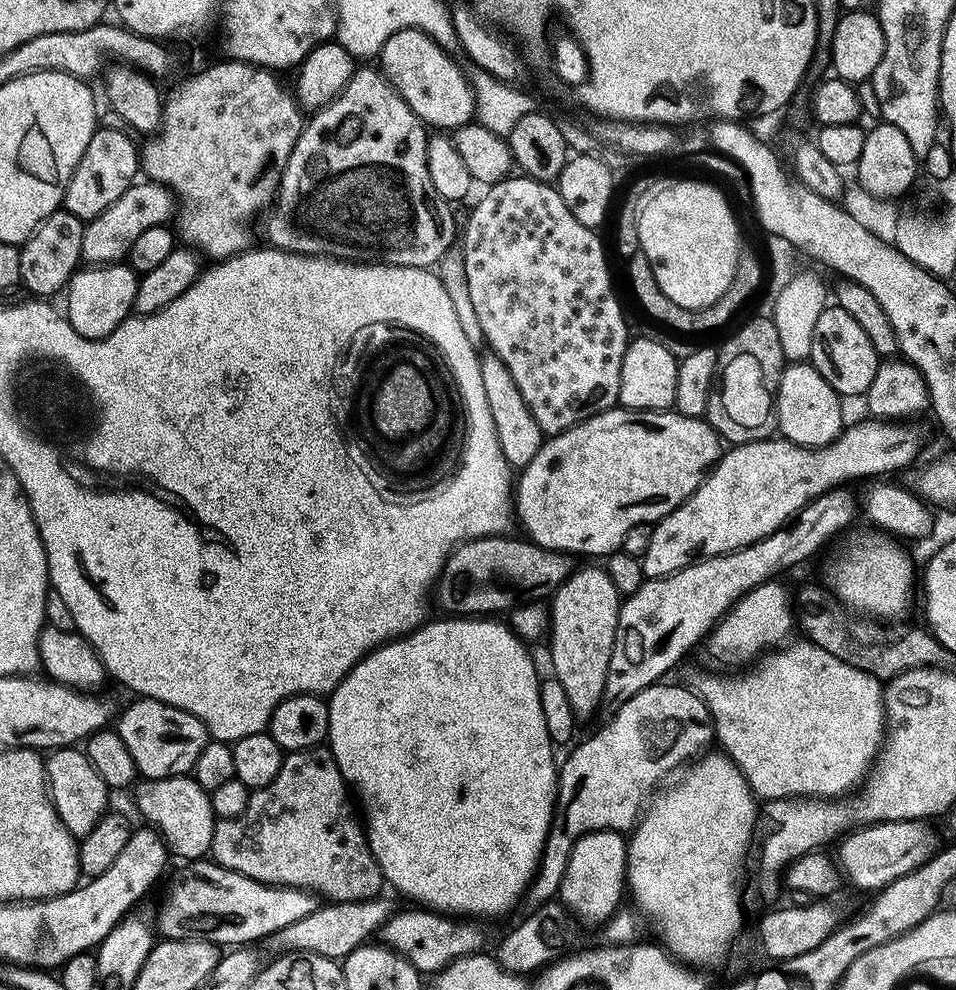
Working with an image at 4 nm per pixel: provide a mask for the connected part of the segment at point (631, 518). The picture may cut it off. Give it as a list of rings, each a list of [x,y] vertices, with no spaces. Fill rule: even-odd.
[[[615,406],[604,412],[594,413],[588,420],[583,420],[568,428],[565,432],[549,435],[543,446],[534,454],[534,458],[519,473],[514,484],[514,516],[524,527],[523,535],[539,548],[549,548],[555,552],[567,552],[582,556],[601,556],[607,558],[614,552],[619,552],[623,546],[623,538],[629,529],[639,523],[655,525],[663,516],[669,516],[682,502],[686,502],[698,490],[705,476],[716,466],[716,461],[722,455],[722,438],[709,426],[707,419],[682,416],[675,410],[657,410],[655,412],[638,412],[635,408]]]

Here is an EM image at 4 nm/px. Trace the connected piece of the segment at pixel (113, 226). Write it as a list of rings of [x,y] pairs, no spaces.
[[[133,182],[118,198],[118,202],[106,206],[102,214],[98,214],[84,225],[82,234],[81,261],[85,265],[114,264],[127,257],[134,242],[151,227],[167,225],[174,216],[174,196],[167,188],[151,182]]]

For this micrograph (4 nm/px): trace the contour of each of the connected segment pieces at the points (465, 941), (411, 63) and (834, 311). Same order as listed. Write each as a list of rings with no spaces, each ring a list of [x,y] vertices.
[[[423,906],[408,907],[412,908],[406,909],[405,912],[393,911],[378,936],[398,955],[408,959],[421,974],[440,972],[450,962],[479,952],[485,947],[484,932],[476,925],[479,923],[468,918],[457,918],[443,912],[434,912]]]
[[[417,27],[401,28],[397,34],[391,35],[378,55],[381,72],[402,94],[414,114],[418,114],[425,125],[446,132],[471,123],[475,117],[472,85],[465,71],[461,71],[449,56],[444,48]]]
[[[839,306],[824,307],[821,317],[815,323],[810,364],[815,372],[828,383],[833,393],[836,391],[844,396],[863,397],[867,393],[870,382],[874,382],[874,374],[878,370],[880,361],[881,357],[876,355],[870,338],[866,338],[866,330],[862,330],[862,326],[858,326],[858,322],[854,322],[854,318],[846,314],[846,310],[842,310]]]

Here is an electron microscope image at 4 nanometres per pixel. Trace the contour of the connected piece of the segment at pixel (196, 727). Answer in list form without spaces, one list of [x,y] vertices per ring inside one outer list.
[[[145,698],[133,700],[121,716],[119,713],[115,717],[114,731],[122,738],[126,750],[130,750],[137,773],[144,780],[189,775],[195,769],[198,754],[208,745],[208,727],[194,714],[173,704]]]

